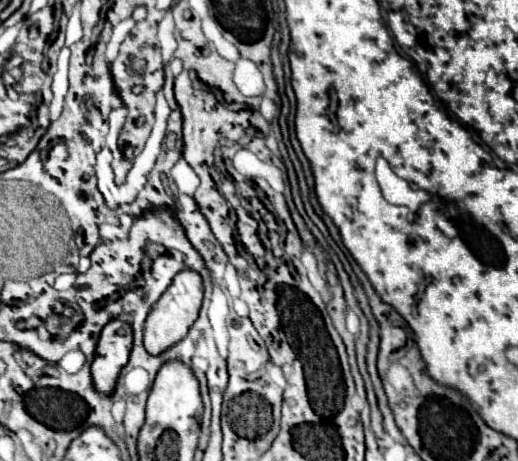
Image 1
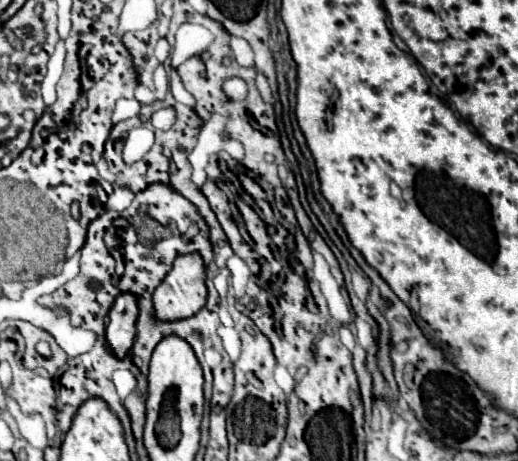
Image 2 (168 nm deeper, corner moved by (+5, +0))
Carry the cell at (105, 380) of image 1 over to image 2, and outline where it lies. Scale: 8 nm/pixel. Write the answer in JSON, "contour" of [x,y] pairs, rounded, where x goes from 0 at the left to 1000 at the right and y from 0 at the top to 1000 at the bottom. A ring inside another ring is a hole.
{"contour":[[[236,636],[224,649],[220,666],[212,670],[208,688],[212,696],[205,705],[205,748],[228,779],[239,779],[263,727],[263,709],[259,709],[266,688],[263,649],[251,644],[251,636]]]}

